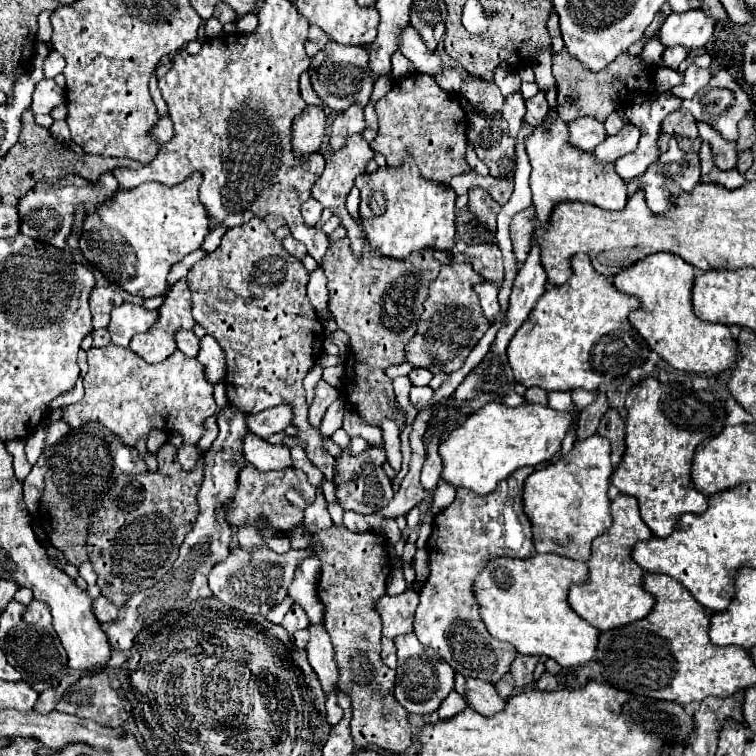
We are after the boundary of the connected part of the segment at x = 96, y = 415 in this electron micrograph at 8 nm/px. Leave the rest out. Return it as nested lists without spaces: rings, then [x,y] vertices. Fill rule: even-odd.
[[[111,343],[111,345],[101,347],[101,349],[91,347],[87,351],[87,361],[89,361],[89,371],[83,377],[83,385],[85,385],[83,399],[75,405],[63,407],[61,419],[69,427],[81,427],[87,421],[97,421],[97,423],[105,425],[107,429],[111,429],[117,437],[121,437],[121,441],[129,447],[135,447],[135,443],[139,439],[147,439],[149,433],[155,429],[167,431],[169,435],[179,433],[183,437],[183,445],[177,449],[177,459],[179,459],[181,467],[185,471],[191,471],[197,467],[197,463],[203,455],[203,451],[197,447],[199,439],[205,433],[203,423],[207,417],[211,417],[217,411],[215,399],[213,399],[213,387],[207,383],[205,371],[203,371],[201,363],[197,363],[197,359],[189,359],[181,351],[175,351],[173,355],[169,355],[169,359],[151,365],[143,357],[133,353],[131,349],[125,349],[125,347]]]

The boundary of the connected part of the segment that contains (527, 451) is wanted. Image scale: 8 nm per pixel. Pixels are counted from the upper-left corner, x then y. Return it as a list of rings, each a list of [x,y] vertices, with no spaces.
[[[487,403],[439,443],[439,455],[443,459],[441,477],[455,487],[467,487],[477,495],[489,495],[517,469],[525,465],[535,467],[559,453],[565,435],[575,423],[577,413],[561,413],[549,405],[525,403],[507,407],[501,403]]]

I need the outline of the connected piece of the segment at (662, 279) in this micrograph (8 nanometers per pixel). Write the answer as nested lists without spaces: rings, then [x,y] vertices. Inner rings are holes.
[[[657,253],[649,255],[625,271],[617,273],[613,279],[613,285],[629,295],[635,295],[641,301],[641,309],[631,315],[633,327],[643,335],[643,339],[649,343],[653,351],[657,351],[671,367],[681,369],[681,371],[693,371],[693,373],[721,373],[735,365],[737,361],[737,341],[731,337],[729,327],[725,325],[711,325],[701,321],[693,313],[693,281],[695,281],[695,267],[689,265],[685,259],[679,255],[669,255],[669,253]]]

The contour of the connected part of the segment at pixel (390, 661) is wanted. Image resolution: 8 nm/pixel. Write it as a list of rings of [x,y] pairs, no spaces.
[[[407,589],[395,597],[385,595],[377,601],[377,611],[381,613],[381,619],[383,619],[381,657],[383,657],[383,663],[391,669],[397,667],[397,649],[393,639],[397,635],[405,635],[413,631],[417,603],[419,603],[419,593],[412,589]]]

